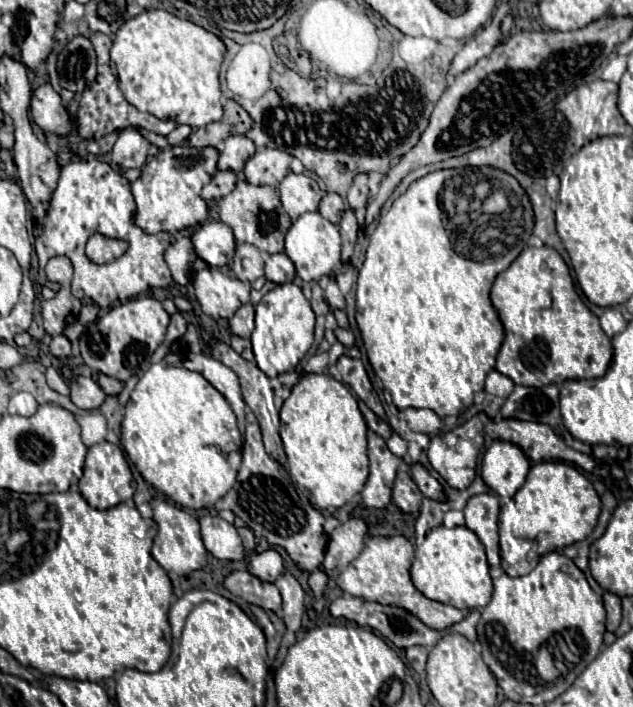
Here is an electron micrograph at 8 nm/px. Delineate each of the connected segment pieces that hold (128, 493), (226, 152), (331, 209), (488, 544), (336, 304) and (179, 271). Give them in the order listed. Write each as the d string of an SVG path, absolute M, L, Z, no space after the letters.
M110 442L90 446L88 454L86 454L84 476L80 478L80 494L84 496L84 500L92 508L106 510L120 502L130 500L134 493L134 476L132 476L132 470L124 458L124 452L116 444L110 444Z
M238 134L228 136L220 150L218 170L232 170L232 172L242 170L244 162L254 154L254 150L256 150L254 142L248 140L246 136L238 136Z
M328 192L328 194L320 200L318 212L320 212L326 220L330 220L332 224L338 224L340 218L342 218L342 212L344 212L344 200L342 200L338 194Z
M492 492L472 496L464 508L466 528L470 528L484 544L486 556L492 568L500 566L498 512L500 512L500 502L498 502L498 496Z
M334 274L330 276L330 282L328 282L328 286L326 286L326 300L328 300L328 304L330 304L332 308L344 308L344 296L342 296L338 284L336 284Z
M190 238L174 240L164 252L164 260L166 260L166 264L168 264L170 272L172 272L172 278L178 284L188 284L190 272L192 272L192 262L196 260Z

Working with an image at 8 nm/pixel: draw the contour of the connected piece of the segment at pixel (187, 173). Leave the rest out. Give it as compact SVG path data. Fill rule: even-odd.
M166 146L154 156L144 168L136 182L132 182L132 194L136 202L136 212L132 216L134 224L146 234L168 232L198 226L208 218L208 206L200 198L204 184L216 174L216 148L192 148L192 146Z

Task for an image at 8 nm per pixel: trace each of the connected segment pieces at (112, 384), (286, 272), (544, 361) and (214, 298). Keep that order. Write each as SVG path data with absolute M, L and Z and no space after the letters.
M100 376L98 384L108 396L118 396L122 392L122 388L124 388L120 380L114 380L114 378L108 378L108 376Z
M278 252L278 254L272 254L272 256L266 258L264 274L266 274L266 280L270 280L274 284L292 282L294 276L296 276L294 274L294 264L284 252Z
M526 246L520 256L496 276L490 300L504 326L504 342L496 356L496 370L508 376L514 384L542 388L546 384L562 384L564 380L600 378L608 370L612 360L610 338L602 332L596 314L592 314L592 310L578 296L570 270L554 248Z
M214 268L200 270L194 280L196 298L206 316L232 318L232 314L250 302L250 284L238 278L228 278Z

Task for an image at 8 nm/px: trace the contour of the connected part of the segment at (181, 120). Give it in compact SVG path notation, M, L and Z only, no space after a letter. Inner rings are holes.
M144 10L142 14L130 18L114 34L114 44L110 48L110 58L116 64L118 82L124 98L136 106L140 112L150 112L162 120L176 120L178 124L188 124L192 128L208 126L222 118L222 90L220 90L220 66L226 54L224 42L192 24L190 20L180 20L166 10Z

